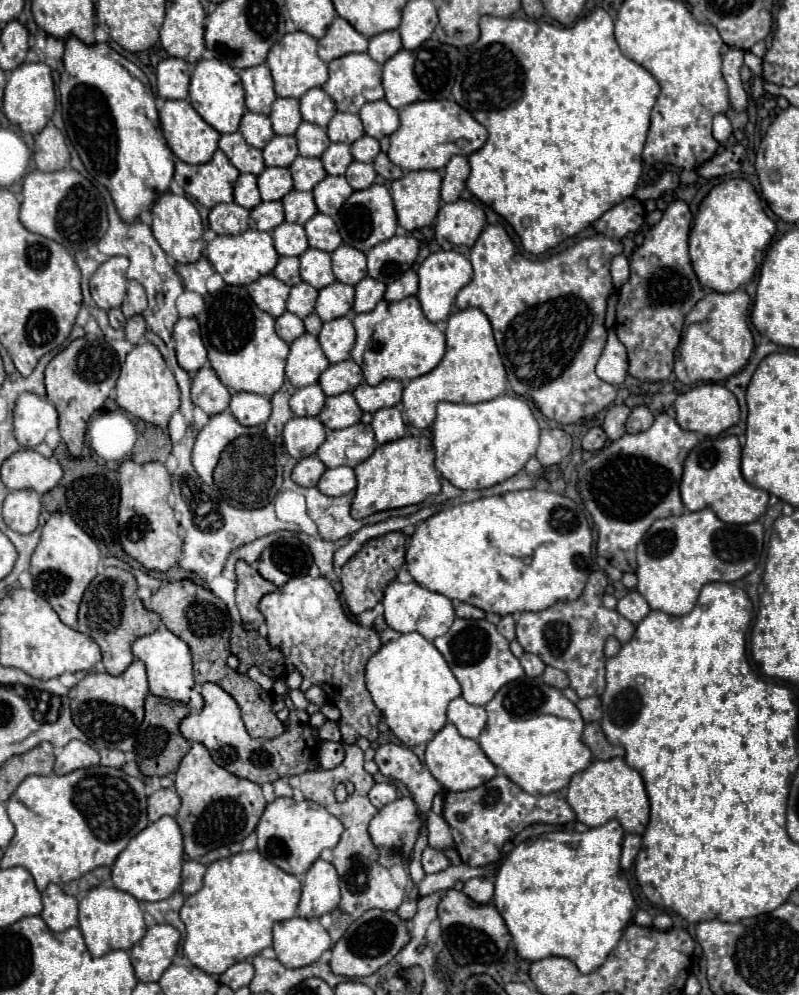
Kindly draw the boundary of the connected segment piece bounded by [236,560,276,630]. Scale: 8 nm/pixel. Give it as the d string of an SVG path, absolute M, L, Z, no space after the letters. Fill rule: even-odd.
M244 560L236 562L236 576L238 576L238 588L236 588L236 606L242 616L242 624L246 630L256 630L264 616L258 610L258 602L264 594L270 594L276 590L276 586L268 580L264 580L258 570L248 566Z

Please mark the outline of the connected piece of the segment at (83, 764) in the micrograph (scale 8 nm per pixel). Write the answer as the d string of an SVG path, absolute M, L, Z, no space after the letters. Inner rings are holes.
M72 740L68 742L60 754L56 756L56 764L54 764L54 774L70 774L78 768L90 768L90 766L98 766L100 756L96 750L92 750L86 742L82 740Z

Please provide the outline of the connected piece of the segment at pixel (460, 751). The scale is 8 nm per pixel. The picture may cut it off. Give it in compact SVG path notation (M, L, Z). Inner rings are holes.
M446 724L426 746L426 768L432 776L450 792L472 790L484 782L488 782L496 774L496 766L486 758L480 744L476 740L464 738L456 726Z

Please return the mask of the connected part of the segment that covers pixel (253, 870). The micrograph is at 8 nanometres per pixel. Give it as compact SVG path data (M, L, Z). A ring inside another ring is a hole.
M256 850L238 852L234 856L216 860L206 868L204 886L196 894L188 896L180 910L180 918L186 924L186 940L182 950L194 966L202 968L212 976L220 976L228 966L248 960L260 954L264 948L272 946L272 924L278 920L294 918L298 898L300 898L300 880L294 874L288 874L276 864L272 864Z

